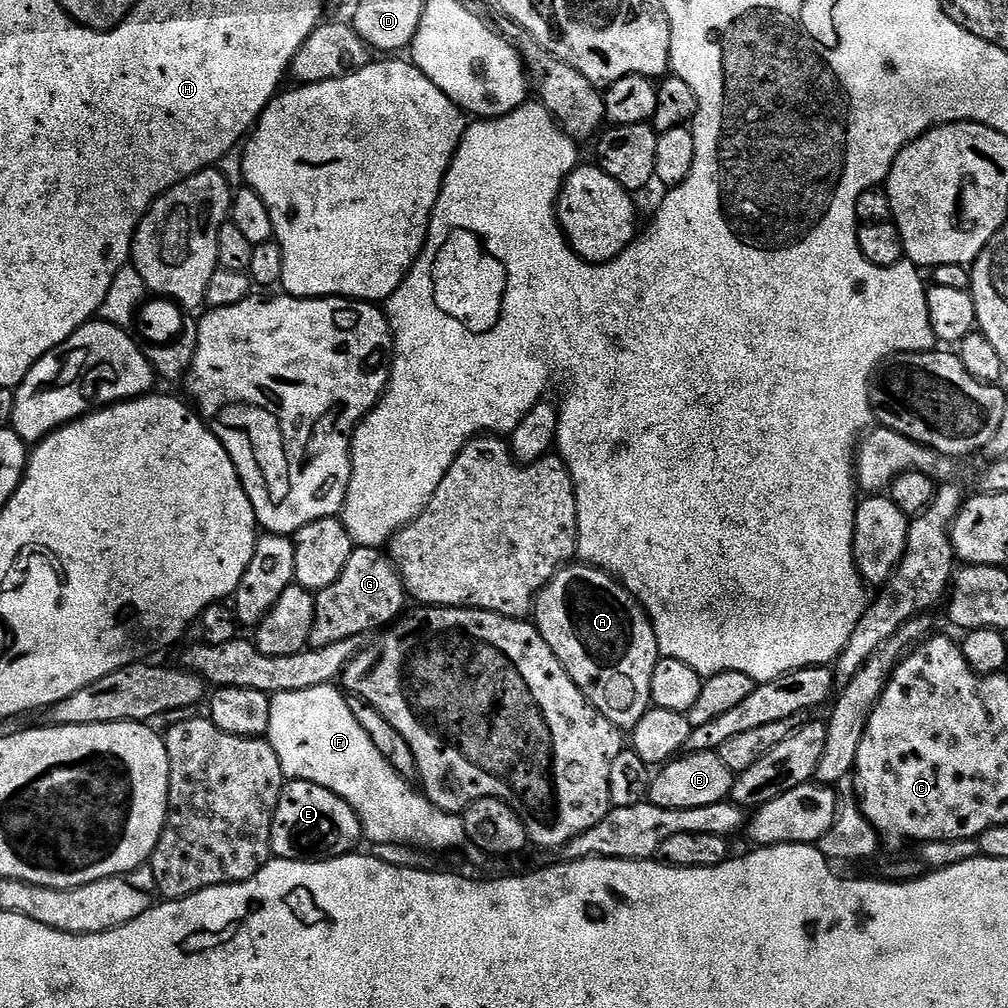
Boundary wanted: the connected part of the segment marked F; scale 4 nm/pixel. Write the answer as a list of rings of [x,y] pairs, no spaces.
[[[335,683],[323,684],[310,686],[308,690],[278,692],[271,697],[270,726],[266,739],[270,746],[274,746],[274,754],[278,754],[285,781],[314,782],[338,794],[338,798],[345,800],[354,814],[358,814],[363,835],[367,839],[369,836],[372,844],[403,844],[406,848],[427,850],[429,853],[465,847],[468,835],[463,815],[434,806],[434,802],[430,802],[423,791],[416,789],[415,792],[413,785],[396,773],[394,765],[382,758],[378,746],[370,742],[370,734],[366,734],[366,730],[358,726],[358,718],[354,718],[348,705],[348,696],[336,687]]]

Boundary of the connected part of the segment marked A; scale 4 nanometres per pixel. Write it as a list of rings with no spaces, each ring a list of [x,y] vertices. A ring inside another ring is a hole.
[[[569,563],[556,573],[556,577],[537,596],[534,623],[550,650],[554,650],[558,662],[562,662],[566,674],[570,674],[570,678],[578,686],[578,690],[582,690],[588,701],[602,715],[610,718],[616,728],[631,730],[638,718],[648,712],[652,704],[650,678],[654,678],[654,666],[662,658],[660,647],[644,607],[616,577],[592,567],[591,564]]]

